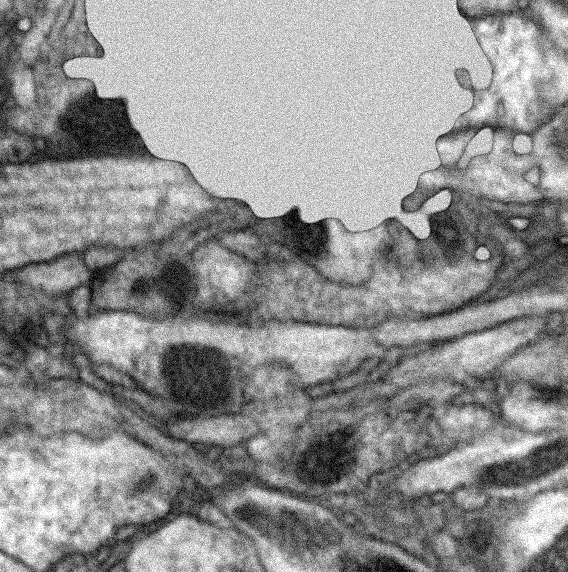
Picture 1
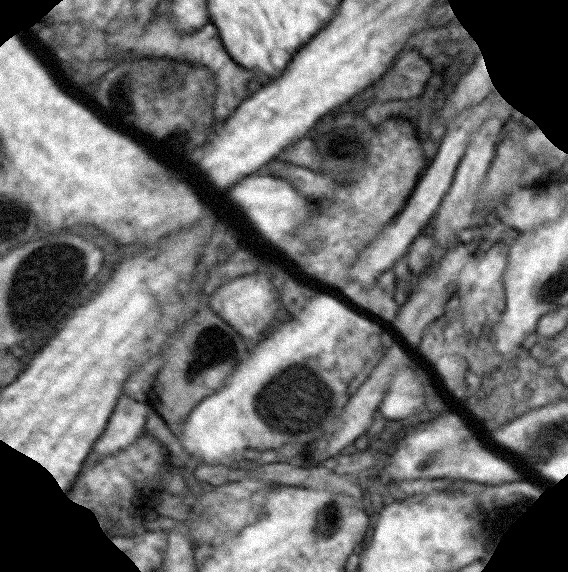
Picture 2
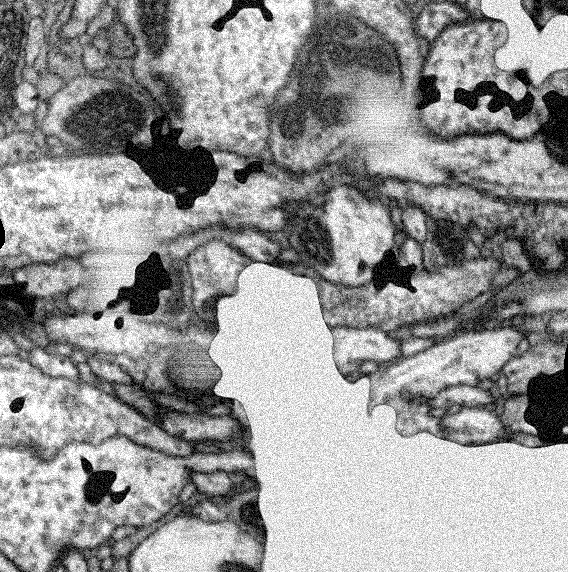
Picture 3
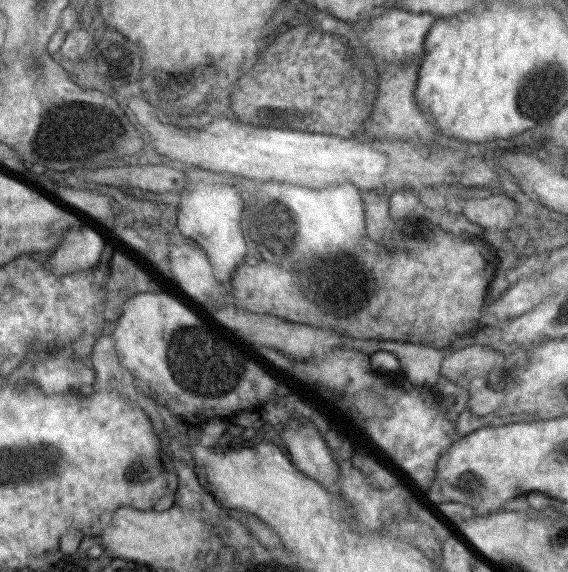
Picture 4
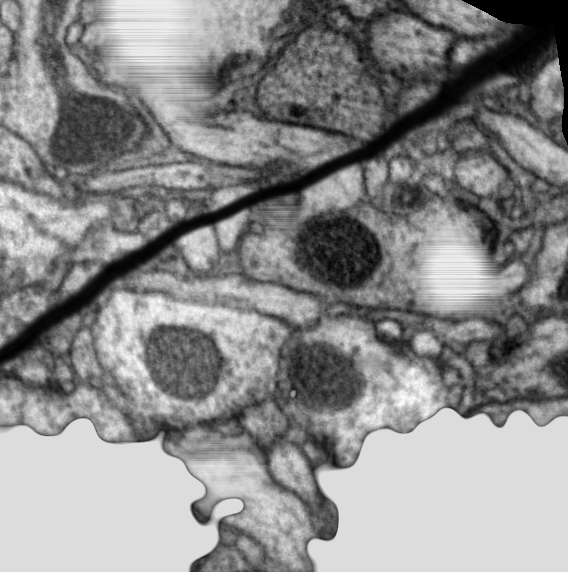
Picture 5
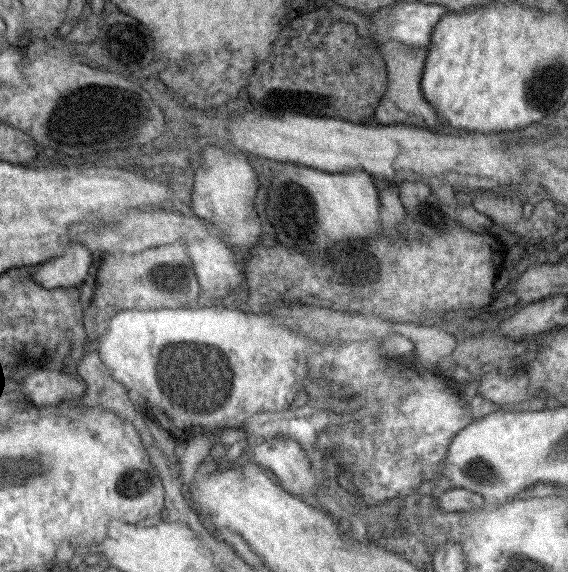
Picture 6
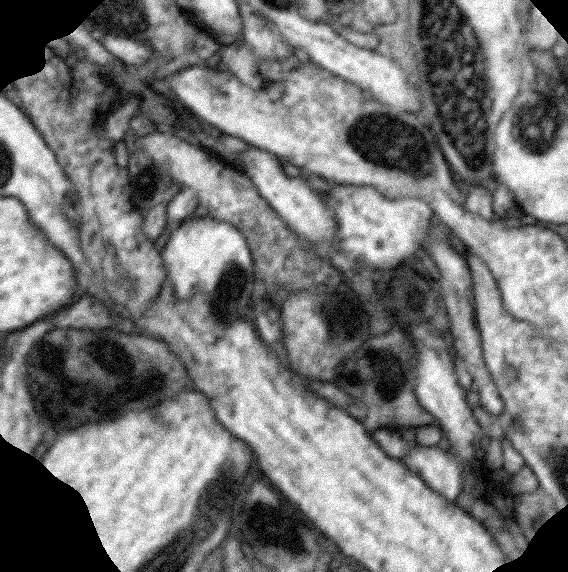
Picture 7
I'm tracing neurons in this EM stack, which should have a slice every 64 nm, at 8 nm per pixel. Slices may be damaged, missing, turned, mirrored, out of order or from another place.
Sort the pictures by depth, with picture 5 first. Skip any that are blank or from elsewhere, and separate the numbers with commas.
5, 4, 6, 2, 1, 3, 7

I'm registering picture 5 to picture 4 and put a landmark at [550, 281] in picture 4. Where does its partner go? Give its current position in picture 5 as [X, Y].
[548, 256]

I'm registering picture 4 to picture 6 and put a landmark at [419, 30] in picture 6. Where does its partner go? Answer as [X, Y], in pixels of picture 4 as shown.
[412, 39]

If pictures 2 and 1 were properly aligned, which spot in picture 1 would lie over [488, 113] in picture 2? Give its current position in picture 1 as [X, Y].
[560, 306]

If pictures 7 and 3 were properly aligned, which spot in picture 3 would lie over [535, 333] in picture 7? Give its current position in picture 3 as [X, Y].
[84, 445]

